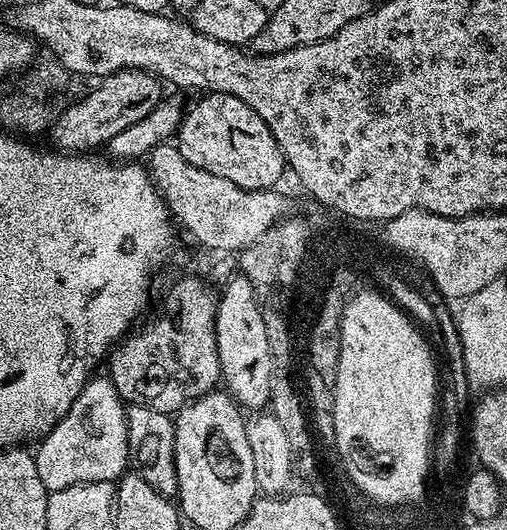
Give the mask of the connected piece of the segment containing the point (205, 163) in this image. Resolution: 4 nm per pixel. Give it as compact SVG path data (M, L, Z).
M208 93L200 97L193 107L189 106L185 110L174 142L179 147L182 157L190 161L190 165L204 169L206 173L214 173L244 191L267 191L275 188L276 182L286 175L284 154L278 141L274 141L270 129L260 121L258 113L254 113L254 109L250 109L250 105L246 105L246 101L242 101L236 95Z

